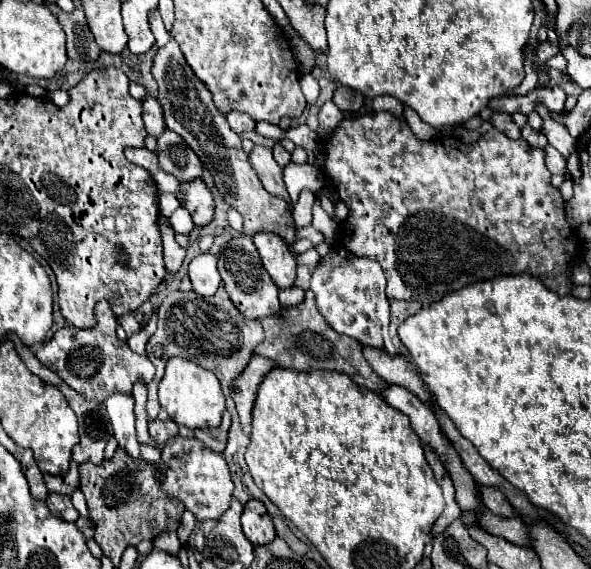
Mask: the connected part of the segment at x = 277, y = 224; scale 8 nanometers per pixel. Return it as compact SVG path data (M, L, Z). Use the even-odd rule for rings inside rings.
M173 37L153 57L153 77L159 85L157 99L163 107L167 129L179 133L185 139L185 143L203 161L205 169L213 173L215 185L225 197L225 201L243 215L243 221L245 221L243 235L253 237L255 233L261 233L261 231L273 231L273 233L279 233L287 243L293 243L295 225L293 225L289 207L283 205L279 197L271 197L263 189L259 175L249 161L249 155L241 147L241 137L231 131L225 115L219 113L219 109L215 107L211 91L203 85L203 81L195 77L193 69L187 65Z

